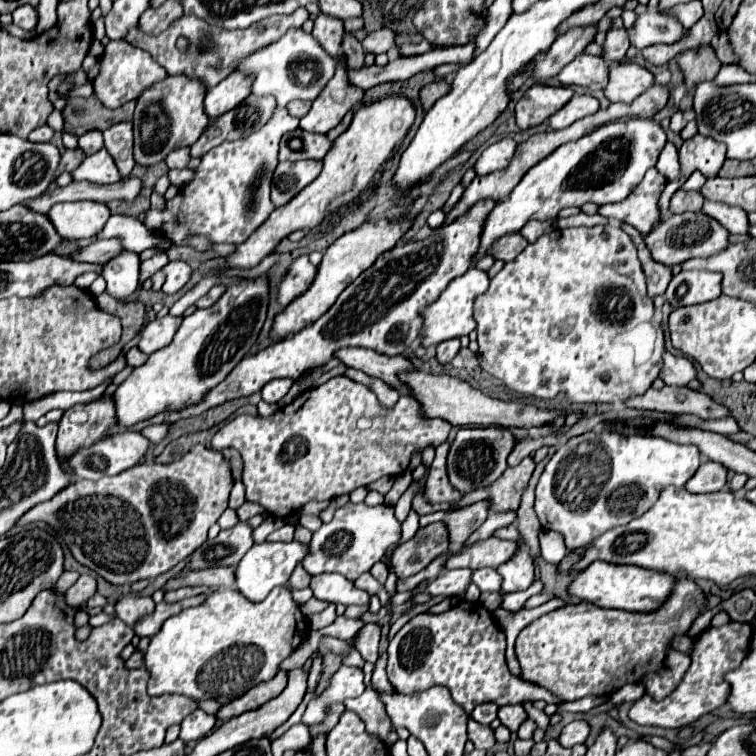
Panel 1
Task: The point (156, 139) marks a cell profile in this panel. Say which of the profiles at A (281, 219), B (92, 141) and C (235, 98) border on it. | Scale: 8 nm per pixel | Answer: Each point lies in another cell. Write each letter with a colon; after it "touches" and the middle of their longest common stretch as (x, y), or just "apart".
A: apart
B: apart
C: touches (204, 107)

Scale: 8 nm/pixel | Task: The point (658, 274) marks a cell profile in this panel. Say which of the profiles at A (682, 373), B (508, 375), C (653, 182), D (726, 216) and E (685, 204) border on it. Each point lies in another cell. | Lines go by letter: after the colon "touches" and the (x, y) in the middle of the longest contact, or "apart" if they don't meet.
A: apart
B: touches (639, 260)
C: touches (634, 228)
D: apart
E: apart

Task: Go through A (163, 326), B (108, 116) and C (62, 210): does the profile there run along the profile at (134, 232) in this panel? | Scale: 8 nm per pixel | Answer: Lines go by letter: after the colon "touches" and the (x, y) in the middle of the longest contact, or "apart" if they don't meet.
A: apart
B: apart
C: touches (105, 224)

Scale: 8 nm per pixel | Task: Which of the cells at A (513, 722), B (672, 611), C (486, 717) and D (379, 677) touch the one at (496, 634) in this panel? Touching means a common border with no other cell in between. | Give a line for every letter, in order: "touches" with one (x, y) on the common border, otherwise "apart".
A: touches (509, 704)
B: touches (544, 687)
C: touches (484, 703)
D: touches (386, 669)

